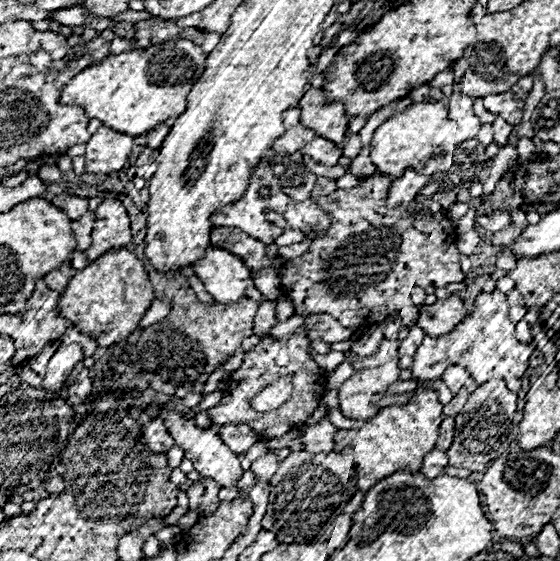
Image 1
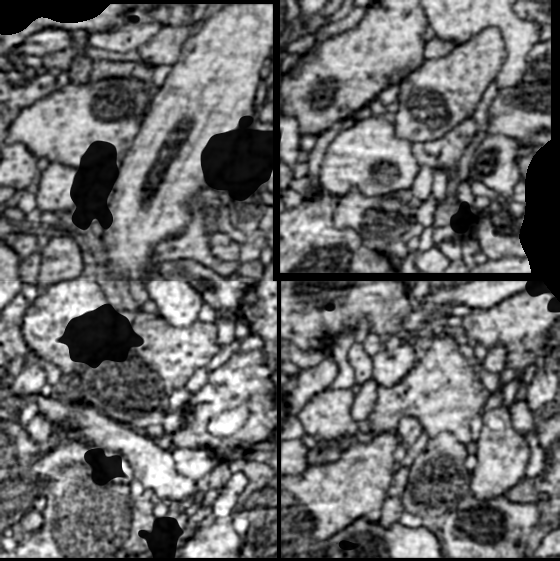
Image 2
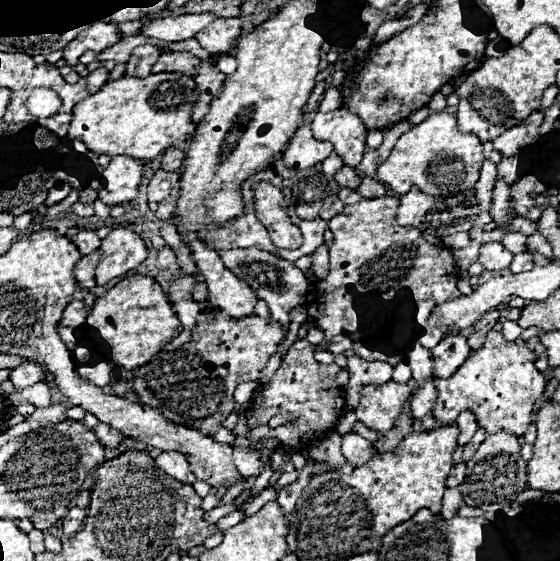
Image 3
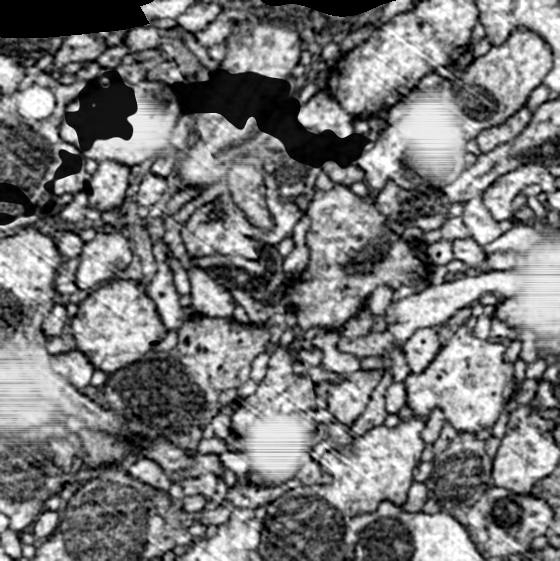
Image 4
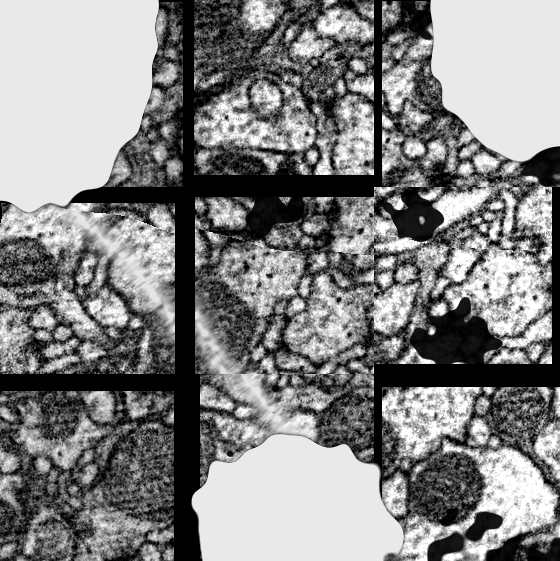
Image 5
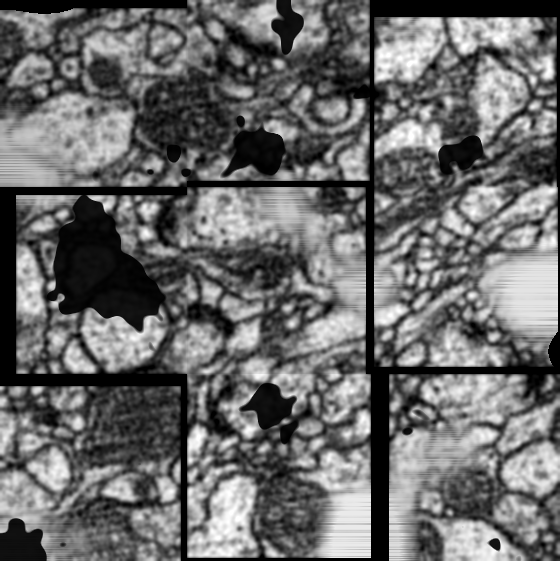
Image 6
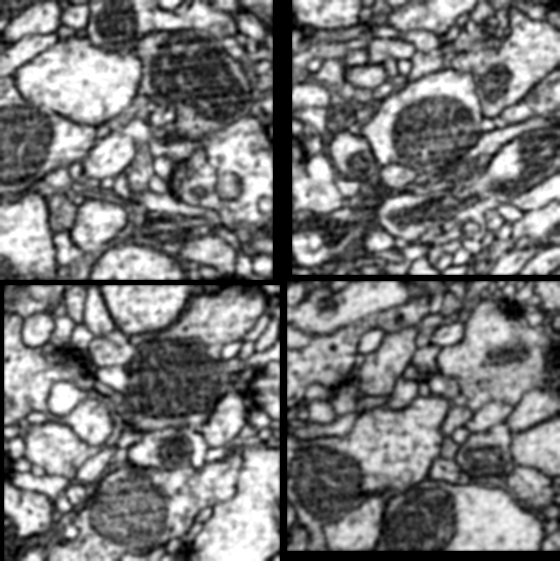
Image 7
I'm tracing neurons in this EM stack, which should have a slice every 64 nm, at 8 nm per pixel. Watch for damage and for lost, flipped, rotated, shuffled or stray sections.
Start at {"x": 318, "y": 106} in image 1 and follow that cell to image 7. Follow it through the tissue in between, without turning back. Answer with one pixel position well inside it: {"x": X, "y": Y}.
{"x": 367, "y": 77}

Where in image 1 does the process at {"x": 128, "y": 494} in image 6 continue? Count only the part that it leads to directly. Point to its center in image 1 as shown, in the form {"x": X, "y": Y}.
{"x": 158, "y": 437}

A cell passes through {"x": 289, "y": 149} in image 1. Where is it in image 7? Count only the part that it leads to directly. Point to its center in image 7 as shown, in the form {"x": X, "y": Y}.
{"x": 299, "y": 98}

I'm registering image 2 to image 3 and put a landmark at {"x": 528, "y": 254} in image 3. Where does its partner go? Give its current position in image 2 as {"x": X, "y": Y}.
{"x": 463, "y": 259}

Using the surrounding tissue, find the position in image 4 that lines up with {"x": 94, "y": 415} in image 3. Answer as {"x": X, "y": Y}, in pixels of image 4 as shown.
{"x": 73, "y": 417}

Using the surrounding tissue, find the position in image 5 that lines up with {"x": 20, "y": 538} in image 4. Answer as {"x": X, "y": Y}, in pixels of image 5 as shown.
{"x": 62, "y": 486}

